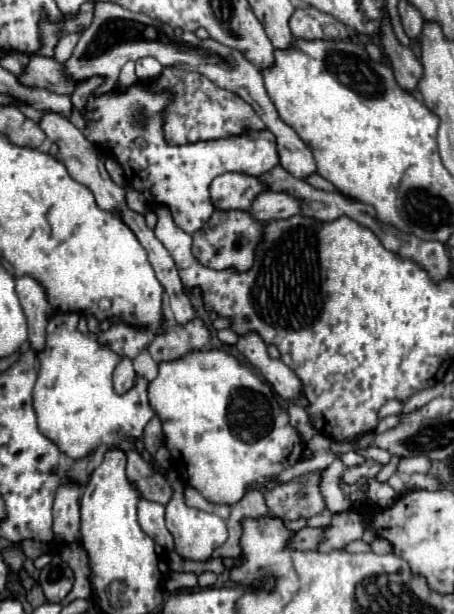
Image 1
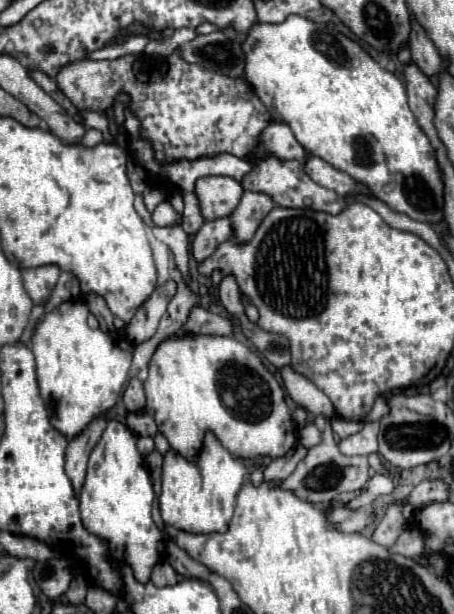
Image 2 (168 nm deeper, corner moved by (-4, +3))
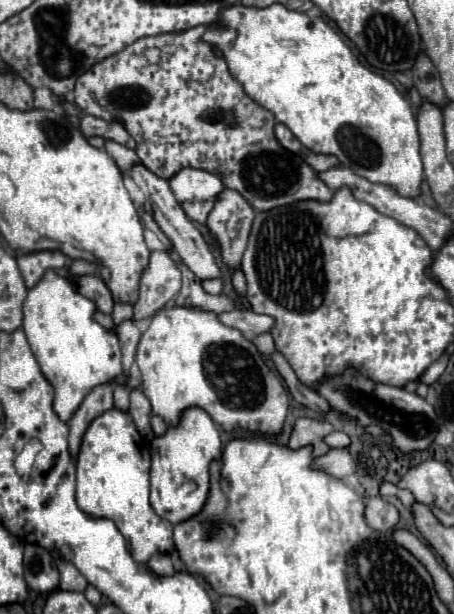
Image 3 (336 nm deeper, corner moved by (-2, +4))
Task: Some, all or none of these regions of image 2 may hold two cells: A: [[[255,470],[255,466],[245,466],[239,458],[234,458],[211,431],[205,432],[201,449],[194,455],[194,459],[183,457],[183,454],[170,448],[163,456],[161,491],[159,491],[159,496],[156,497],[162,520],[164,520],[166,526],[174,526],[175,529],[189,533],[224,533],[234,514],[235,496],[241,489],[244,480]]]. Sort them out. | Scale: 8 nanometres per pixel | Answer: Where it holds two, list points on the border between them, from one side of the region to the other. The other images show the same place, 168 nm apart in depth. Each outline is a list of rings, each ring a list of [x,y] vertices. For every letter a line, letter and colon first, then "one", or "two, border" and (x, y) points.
A: one

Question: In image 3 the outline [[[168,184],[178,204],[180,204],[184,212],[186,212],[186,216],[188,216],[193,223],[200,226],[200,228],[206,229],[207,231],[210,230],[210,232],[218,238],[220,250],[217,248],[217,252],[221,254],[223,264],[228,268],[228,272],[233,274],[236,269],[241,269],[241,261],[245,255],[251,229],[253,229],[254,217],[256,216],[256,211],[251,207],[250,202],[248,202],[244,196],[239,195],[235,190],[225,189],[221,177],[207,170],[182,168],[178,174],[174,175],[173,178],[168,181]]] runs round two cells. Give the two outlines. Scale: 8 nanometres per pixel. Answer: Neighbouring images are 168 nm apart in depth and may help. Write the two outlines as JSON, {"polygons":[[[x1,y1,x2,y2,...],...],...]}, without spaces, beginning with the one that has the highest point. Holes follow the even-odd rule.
{"polygons":[[[182,168,168,184,186,216,206,229,208,215,220,193,225,190,221,177,207,170]],[[232,189,220,193,208,215,206,230,218,238,220,250,217,248,217,252,230,274,241,269,255,216,250,202]]]}

